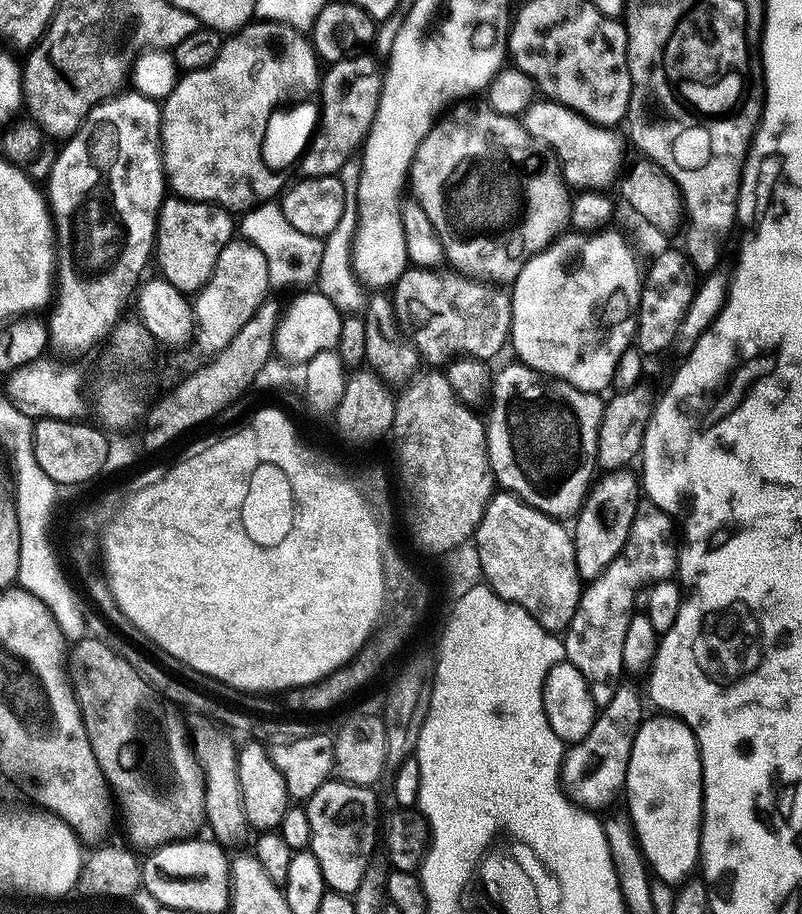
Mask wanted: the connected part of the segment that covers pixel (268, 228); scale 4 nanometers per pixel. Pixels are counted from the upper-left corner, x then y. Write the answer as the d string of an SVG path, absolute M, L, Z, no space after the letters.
M276 202L257 203L241 216L244 217L241 220L239 217L238 220L239 235L258 246L258 250L262 250L262 258L266 258L269 289L299 289L301 286L311 285L317 279L324 248L324 240L321 237L304 234L299 228L292 226L290 218Z

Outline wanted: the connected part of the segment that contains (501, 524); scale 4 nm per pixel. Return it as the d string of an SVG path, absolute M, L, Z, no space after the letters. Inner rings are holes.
M497 491L480 519L474 533L478 558L482 562L482 576L503 600L522 606L547 632L563 633L571 625L582 591L582 577L576 568L576 546L571 531L563 528L559 519L531 508L510 492Z

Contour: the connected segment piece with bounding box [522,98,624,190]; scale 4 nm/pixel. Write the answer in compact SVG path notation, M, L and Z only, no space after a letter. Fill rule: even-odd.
M540 98L523 113L522 123L528 133L543 141L556 153L564 180L576 190L608 190L608 187L621 175L620 163L624 152L620 140L611 127L587 120L572 108L557 104L551 98Z

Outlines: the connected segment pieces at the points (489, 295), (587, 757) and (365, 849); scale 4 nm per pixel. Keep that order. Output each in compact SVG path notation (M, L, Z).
M405 268L390 292L390 299L396 307L396 318L401 325L416 328L410 339L419 352L421 361L428 366L444 366L457 358L491 361L491 356L499 354L510 340L512 331L512 301L507 291L487 283L473 280L463 274L439 276L439 271L431 268Z
M620 686L612 692L608 704L603 705L602 711L597 715L590 734L584 740L569 747L560 769L560 783L569 801L579 807L589 810L596 808L610 801L612 796L621 791L626 776L626 766L629 765L630 750L633 749L634 734L640 728L642 715L640 716L640 696L632 688Z
M329 778L306 801L312 835L310 851L314 858L318 858L318 866L322 866L324 883L333 892L355 894L368 866L373 863L372 851L376 848L376 796L372 792L375 791L363 784L347 784L345 780Z

